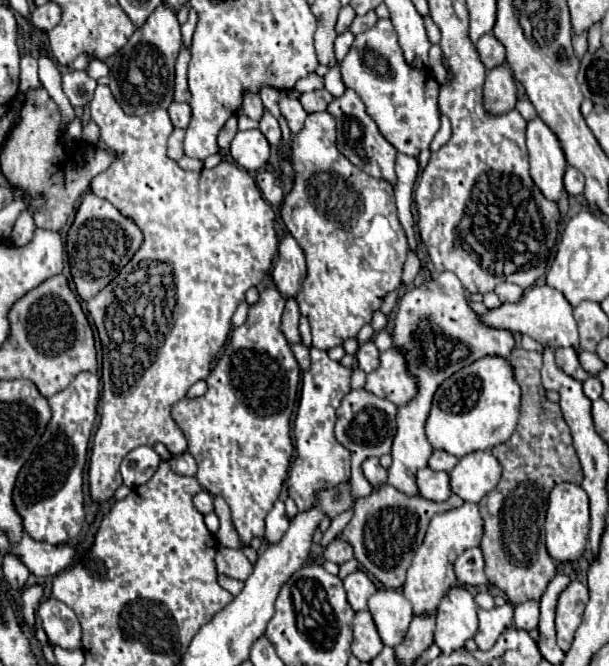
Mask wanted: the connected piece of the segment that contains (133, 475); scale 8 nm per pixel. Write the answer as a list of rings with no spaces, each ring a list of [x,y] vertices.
[[[146,445],[132,449],[130,455],[132,455],[132,465],[134,467],[130,467],[130,473],[124,471],[126,465],[128,465],[126,463],[128,457],[126,457],[124,463],[122,463],[122,471],[120,473],[122,473],[124,485],[128,485],[132,489],[132,487],[138,487],[140,483],[146,483],[154,475],[156,463],[160,463],[160,455],[152,447],[146,447]]]

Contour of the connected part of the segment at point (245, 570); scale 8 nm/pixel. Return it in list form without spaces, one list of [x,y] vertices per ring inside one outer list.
[[[218,547],[216,551],[216,571],[220,575],[232,577],[232,579],[240,579],[246,581],[248,575],[252,573],[254,565],[246,559],[246,555],[238,549],[228,549],[228,547]]]

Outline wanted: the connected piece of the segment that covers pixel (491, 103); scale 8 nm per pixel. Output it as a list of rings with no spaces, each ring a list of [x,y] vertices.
[[[502,63],[488,71],[484,81],[484,105],[494,115],[502,115],[504,111],[510,111],[518,97],[516,97],[516,79],[508,63]]]

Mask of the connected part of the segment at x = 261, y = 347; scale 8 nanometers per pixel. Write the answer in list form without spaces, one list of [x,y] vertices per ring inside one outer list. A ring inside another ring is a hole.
[[[274,287],[264,289],[260,293],[260,301],[250,307],[246,323],[232,331],[224,355],[218,359],[208,377],[208,391],[202,397],[184,397],[172,405],[172,419],[182,429],[188,441],[188,451],[198,463],[198,483],[208,493],[226,499],[232,509],[234,527],[246,545],[250,545],[252,537],[264,535],[264,517],[280,495],[294,453],[290,439],[290,415],[296,399],[296,381],[300,381],[300,367],[288,341],[280,335],[284,301],[286,299]]]

